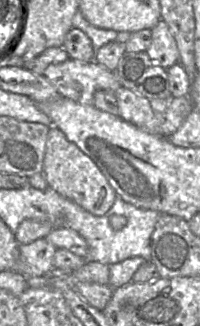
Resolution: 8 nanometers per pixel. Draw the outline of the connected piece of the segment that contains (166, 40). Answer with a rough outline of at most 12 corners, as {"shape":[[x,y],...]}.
{"shape":[[161,19],[146,51],[165,69],[179,63],[180,53]]}

